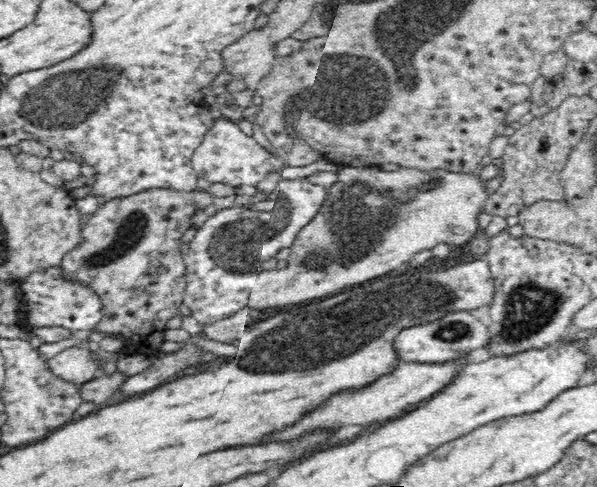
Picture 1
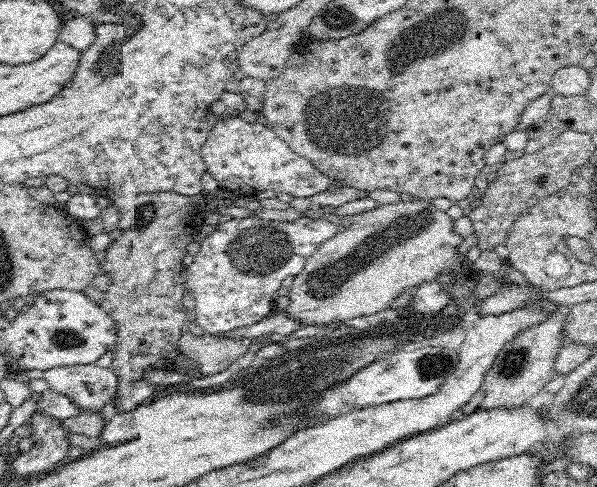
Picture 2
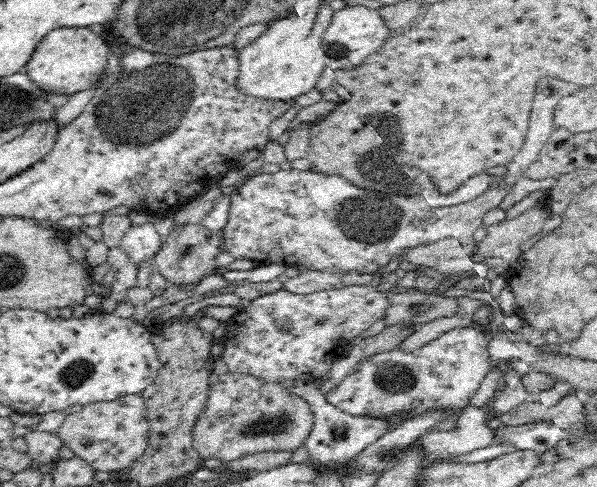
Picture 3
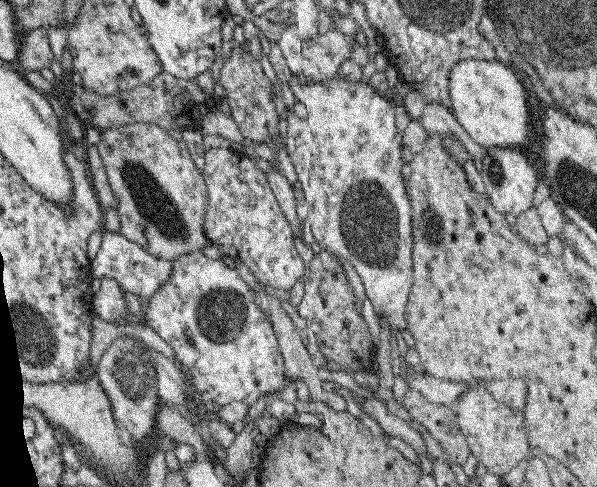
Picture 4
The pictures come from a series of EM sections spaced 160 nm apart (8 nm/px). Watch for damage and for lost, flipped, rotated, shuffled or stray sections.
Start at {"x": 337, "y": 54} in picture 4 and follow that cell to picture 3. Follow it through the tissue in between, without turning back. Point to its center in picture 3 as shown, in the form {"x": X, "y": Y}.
{"x": 189, "y": 253}

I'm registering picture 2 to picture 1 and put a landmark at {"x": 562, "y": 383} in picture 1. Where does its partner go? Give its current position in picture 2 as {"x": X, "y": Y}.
{"x": 556, "y": 414}

